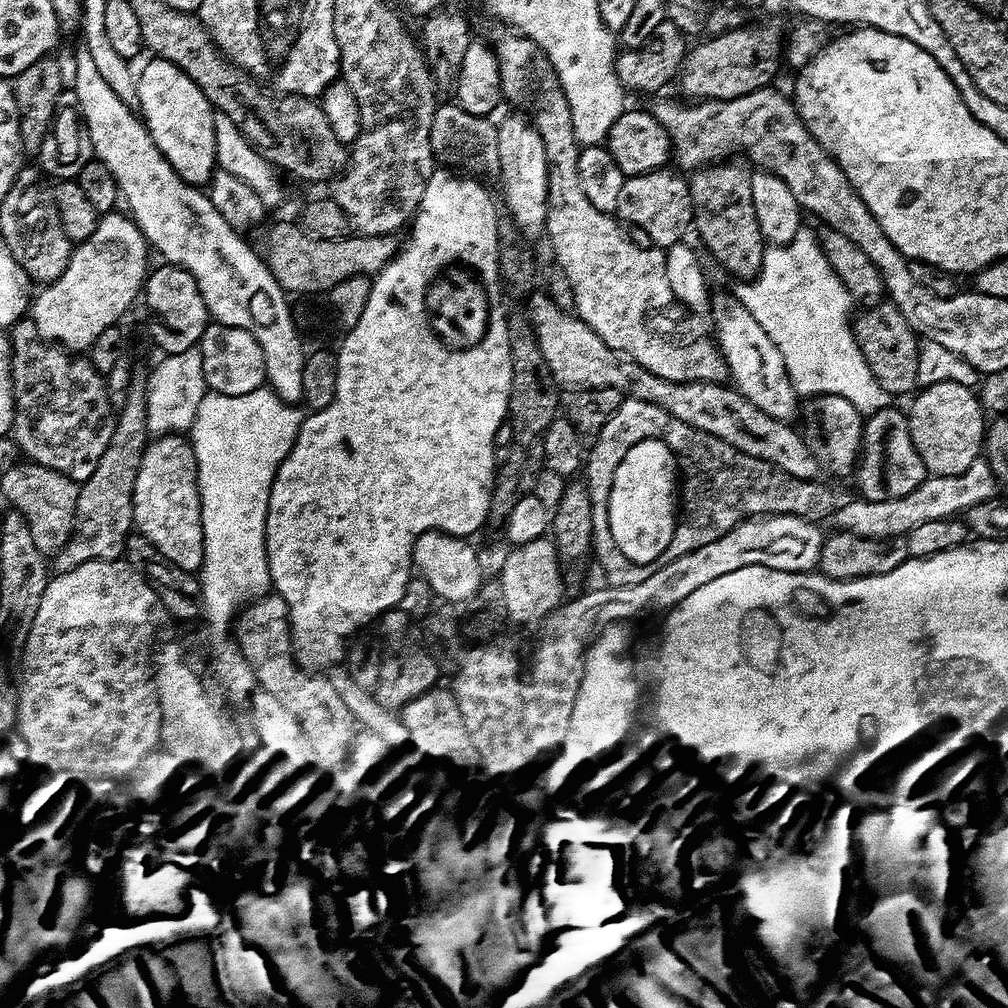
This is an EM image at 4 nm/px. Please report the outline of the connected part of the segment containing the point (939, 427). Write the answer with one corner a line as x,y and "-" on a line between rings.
934,382
929,388
921,387
911,400
912,405
906,408
910,438
929,474
962,474
962,470
970,467
970,462
981,459
986,435
986,409
973,389
958,386
958,382

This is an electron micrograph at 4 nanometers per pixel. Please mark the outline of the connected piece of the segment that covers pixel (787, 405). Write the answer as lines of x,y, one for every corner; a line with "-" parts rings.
735,295
711,297
710,319
716,323
715,343
724,355
728,367
728,375
736,391
741,392
758,410
766,410
770,418
778,418
789,422
798,416
798,393
788,377
786,366
782,362
782,354
778,354
778,346
770,342
766,330
758,326
754,314
746,310
746,306

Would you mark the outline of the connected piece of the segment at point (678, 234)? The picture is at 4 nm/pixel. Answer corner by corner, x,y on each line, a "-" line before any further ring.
667,167
659,168
646,174
627,177
622,186
622,194
618,197
615,215
625,225
633,224
641,228
649,236
655,247
668,249
675,243
683,241
687,232
693,227
692,199
688,189
688,181
679,171
668,172

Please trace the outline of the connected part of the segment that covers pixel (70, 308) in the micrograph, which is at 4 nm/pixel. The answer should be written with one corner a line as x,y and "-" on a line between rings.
113,210
107,214
99,217
94,234
90,234
90,238
79,241
73,247
72,256
68,259
68,265
66,270
62,270
62,274
56,280
53,280
51,284
41,287
39,291
35,293
34,299
30,304
30,318
34,322
34,326
38,330
38,334
42,340
49,341
53,344
59,344
62,348
67,348
73,353
80,354
85,350
91,349
94,338
98,338
98,334
102,334
102,330
113,327
124,316
124,311
131,306
132,303
137,303
138,297
141,295
144,287
144,281
150,271
150,263
148,264
148,252
150,253
150,245
147,240
144,239
143,234
140,232
140,227
136,225
135,220
131,215
123,214
119,216
119,211

